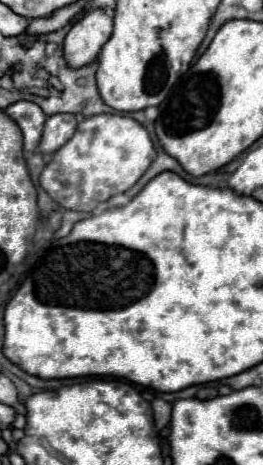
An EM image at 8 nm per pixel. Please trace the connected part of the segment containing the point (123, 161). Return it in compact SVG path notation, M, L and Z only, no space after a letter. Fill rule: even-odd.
M96 114L84 118L74 136L56 150L54 158L40 174L40 186L66 210L92 212L98 202L134 186L154 158L156 148L140 122L122 114Z

